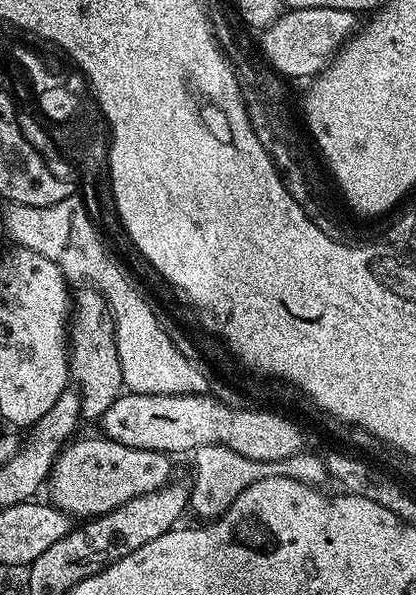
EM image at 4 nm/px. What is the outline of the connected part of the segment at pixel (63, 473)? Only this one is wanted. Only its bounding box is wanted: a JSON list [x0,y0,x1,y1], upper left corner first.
[46,437,173,521]

